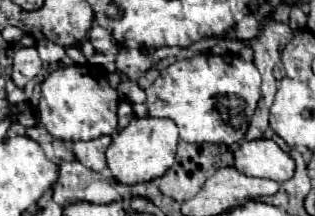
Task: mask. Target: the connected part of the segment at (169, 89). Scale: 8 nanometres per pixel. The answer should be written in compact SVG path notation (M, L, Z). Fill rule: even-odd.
M201 54L183 62L173 62L169 64L161 76L149 86L147 90L147 110L149 116L153 118L165 118L175 124L179 140L187 144L203 144L203 142L213 142L213 144L239 144L245 140L245 132L251 120L251 114L257 106L259 100L259 84L261 76L255 70L253 64L243 62L241 58L231 58L225 62L221 56L211 56L211 54Z

